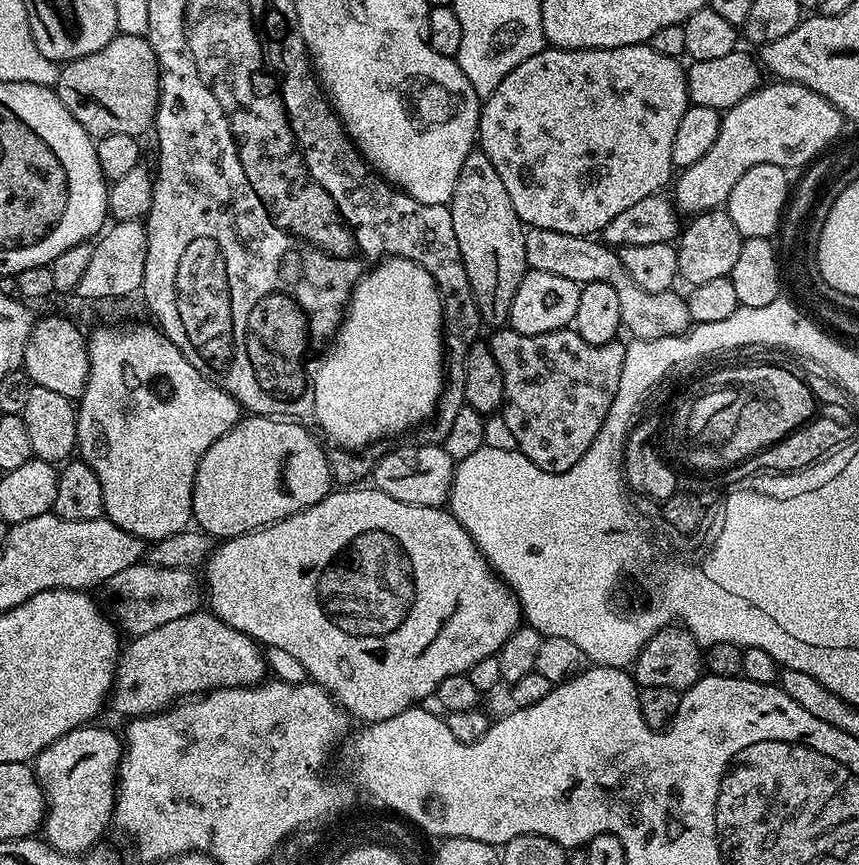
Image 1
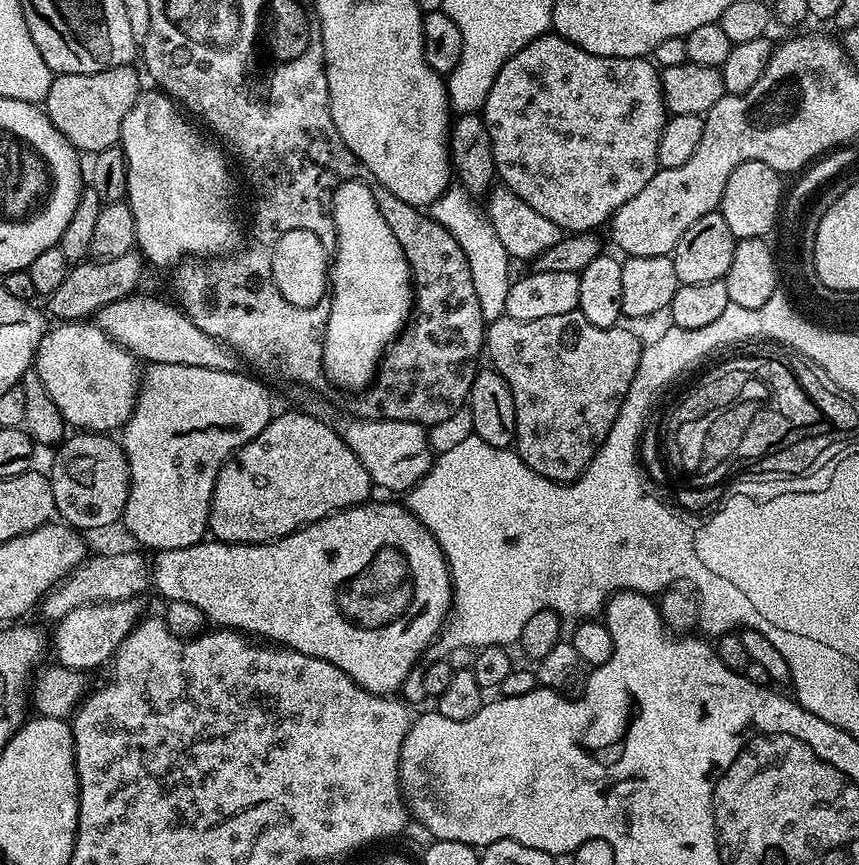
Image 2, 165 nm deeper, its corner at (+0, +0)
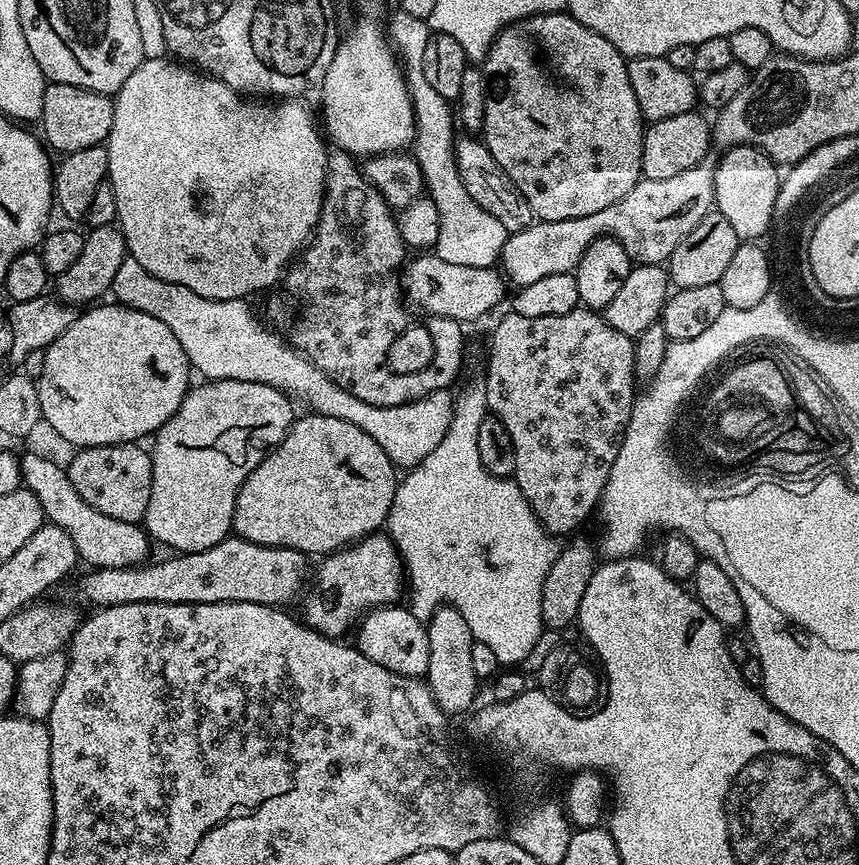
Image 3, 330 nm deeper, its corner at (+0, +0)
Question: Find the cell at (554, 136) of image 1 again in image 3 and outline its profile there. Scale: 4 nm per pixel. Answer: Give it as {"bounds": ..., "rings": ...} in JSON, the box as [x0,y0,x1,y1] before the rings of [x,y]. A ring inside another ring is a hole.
{"bounds":[482,11,646,222],"rings":[[[567,11],[527,16],[524,20],[516,20],[497,34],[488,55],[482,61],[482,69],[485,76],[485,122],[482,139],[490,154],[494,154],[494,162],[498,162],[502,170],[506,170],[522,198],[526,198],[536,220],[562,222],[566,218],[586,218],[586,214],[606,210],[606,206],[626,198],[626,194],[634,190],[634,186],[642,178],[642,146],[646,121],[640,113],[638,98],[634,98],[634,89],[630,87],[628,60],[602,34],[582,26],[582,22],[575,20]]]}

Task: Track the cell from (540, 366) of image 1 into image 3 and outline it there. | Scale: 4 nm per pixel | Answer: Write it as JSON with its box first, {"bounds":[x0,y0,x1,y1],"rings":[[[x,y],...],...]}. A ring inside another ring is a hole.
{"bounds":[482,307,638,538],"rings":[[[579,307],[570,314],[558,314],[550,318],[522,318],[522,314],[509,311],[496,324],[492,332],[492,341],[488,344],[488,373],[482,376],[486,386],[486,402],[491,415],[497,416],[506,426],[510,434],[510,442],[514,442],[514,462],[516,471],[514,479],[516,485],[522,490],[526,502],[531,506],[532,512],[539,518],[544,529],[553,537],[561,538],[567,532],[572,532],[588,515],[597,511],[600,496],[604,492],[606,482],[610,478],[610,470],[614,466],[614,458],[618,458],[620,443],[624,437],[626,426],[630,422],[632,406],[638,395],[638,377],[636,374],[636,345],[633,337],[622,334],[622,330],[614,330],[604,321],[599,311],[591,308]]]}

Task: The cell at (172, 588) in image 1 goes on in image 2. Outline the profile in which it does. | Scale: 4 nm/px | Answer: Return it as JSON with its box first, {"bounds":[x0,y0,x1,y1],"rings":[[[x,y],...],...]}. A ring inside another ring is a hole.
{"bounds":[55,600,140,673],"rings":[[[140,600],[102,601],[97,604],[78,606],[66,614],[63,620],[55,625],[56,656],[59,667],[70,668],[73,672],[87,673],[88,668],[96,668],[99,664],[107,665],[116,655],[117,646],[132,633],[132,629],[140,623]]]}

